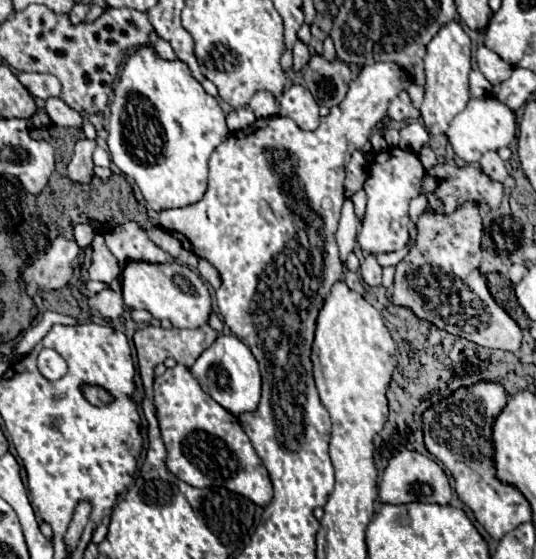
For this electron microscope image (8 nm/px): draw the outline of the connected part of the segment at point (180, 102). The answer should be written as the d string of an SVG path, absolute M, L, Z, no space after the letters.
M136 48L122 64L110 102L110 160L136 180L156 212L198 202L206 192L208 158L230 130L216 98L190 76L186 62L166 60L154 48Z

